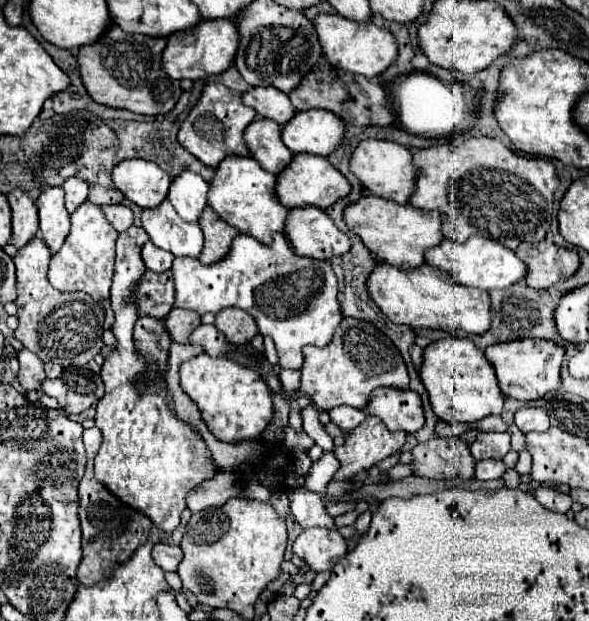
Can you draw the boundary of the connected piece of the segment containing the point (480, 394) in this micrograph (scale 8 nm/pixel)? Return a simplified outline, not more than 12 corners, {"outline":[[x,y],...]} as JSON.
{"outline":[[468,338],[424,348],[434,414],[474,424],[500,414],[494,368]]}

